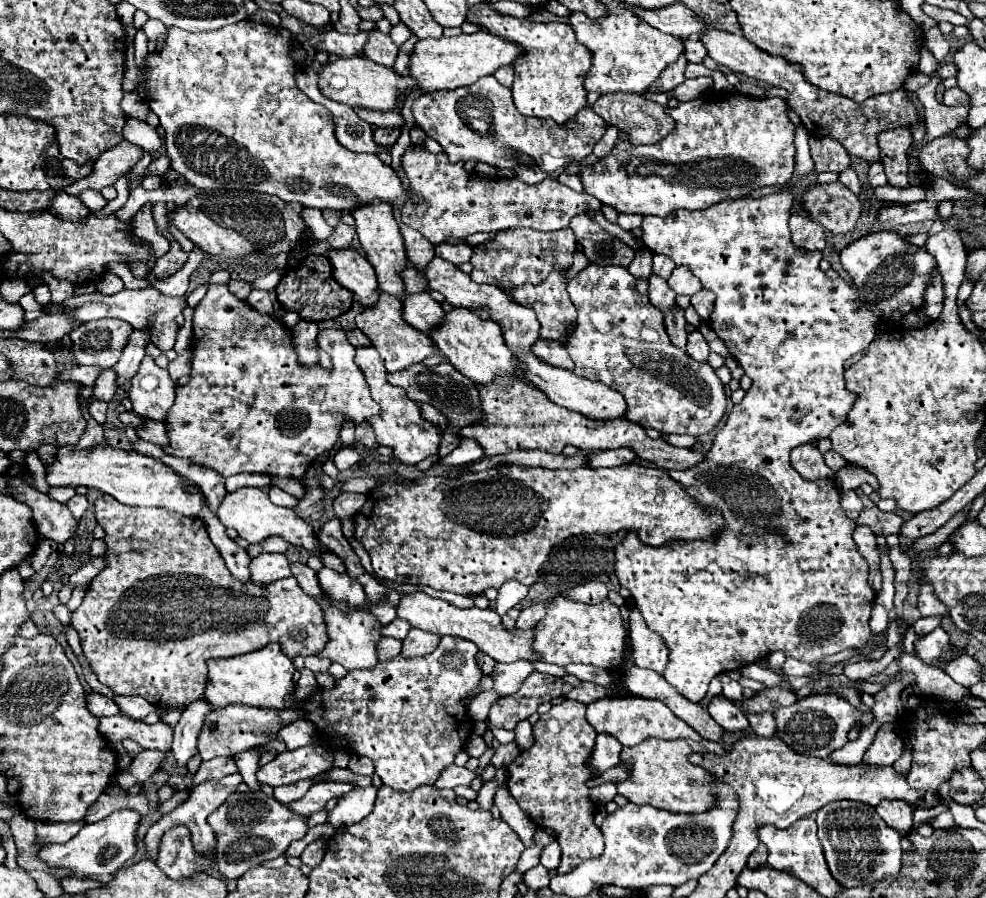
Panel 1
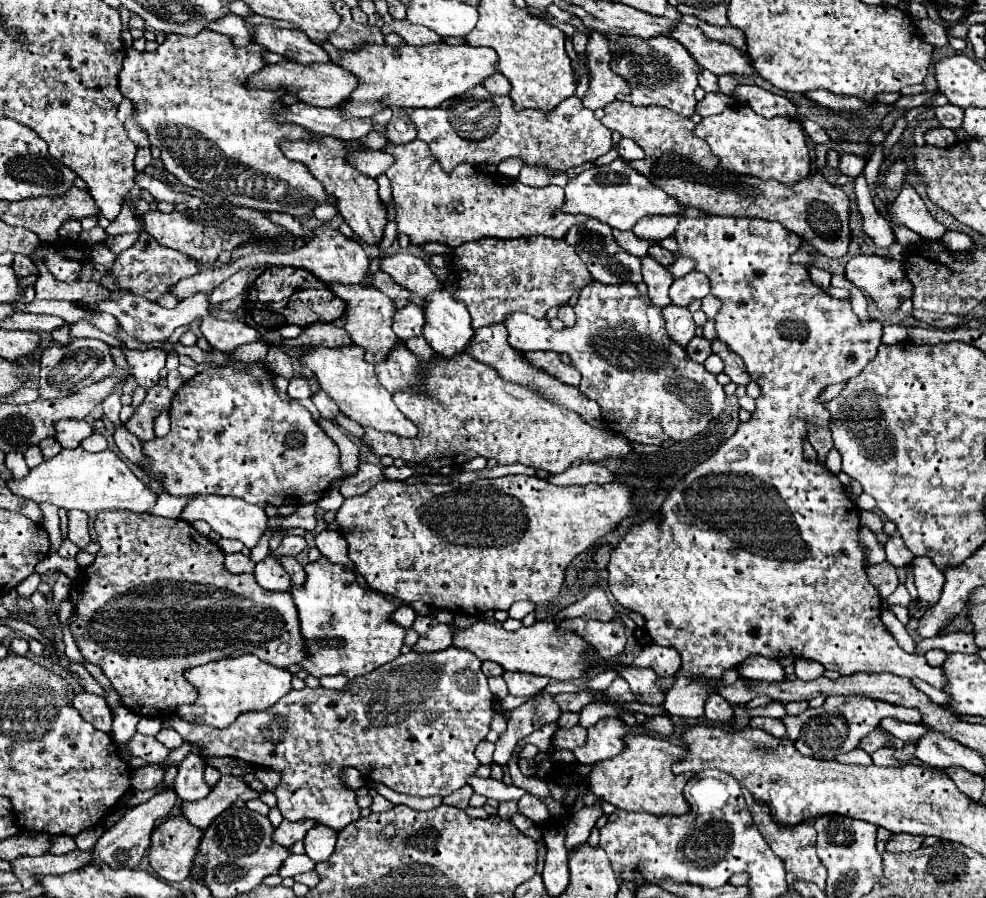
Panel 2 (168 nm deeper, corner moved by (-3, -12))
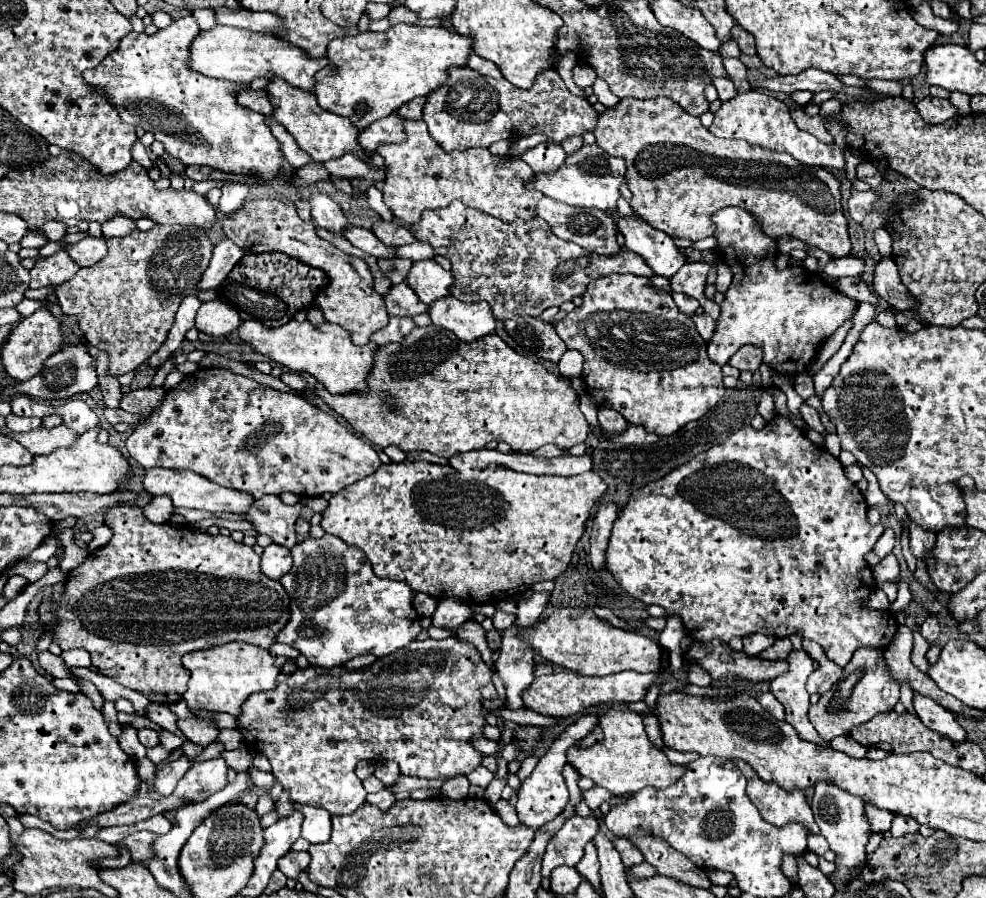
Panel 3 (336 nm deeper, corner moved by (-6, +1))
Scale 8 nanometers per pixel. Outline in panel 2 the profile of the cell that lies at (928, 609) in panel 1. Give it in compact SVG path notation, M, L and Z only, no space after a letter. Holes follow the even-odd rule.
M915 557L911 563L913 577L915 577L915 587L919 591L919 603L923 607L931 607L939 601L945 577L943 571L939 571L931 559L927 557Z

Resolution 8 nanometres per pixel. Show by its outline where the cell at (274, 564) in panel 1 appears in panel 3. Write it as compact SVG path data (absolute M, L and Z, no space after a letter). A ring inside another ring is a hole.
M270 544L262 552L262 572L274 580L280 580L292 568L290 550L278 544Z

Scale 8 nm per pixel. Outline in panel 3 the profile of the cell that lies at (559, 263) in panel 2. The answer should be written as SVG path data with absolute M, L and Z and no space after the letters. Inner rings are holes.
M458 200L442 210L424 210L422 220L412 226L412 232L420 242L428 242L434 252L452 262L452 296L460 302L490 302L498 322L514 316L540 316L550 306L560 306L582 296L588 282L600 276L614 272L632 272L636 276L654 274L638 254L626 248L616 256L598 256L552 234L542 218L502 222Z

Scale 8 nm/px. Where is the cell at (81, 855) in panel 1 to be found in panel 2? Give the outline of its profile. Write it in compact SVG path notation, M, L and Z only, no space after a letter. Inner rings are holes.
M169 787L161 793L157 793L155 797L151 797L149 801L129 809L123 819L117 821L117 825L113 825L111 829L107 829L101 839L97 841L95 845L95 855L93 855L93 863L99 865L99 863L107 863L111 869L121 869L121 867L137 867L139 861L143 859L143 855L147 853L147 847L149 847L149 837L151 837L151 831L155 827L155 821L169 815L169 807L173 809L177 797L175 797L175 791Z

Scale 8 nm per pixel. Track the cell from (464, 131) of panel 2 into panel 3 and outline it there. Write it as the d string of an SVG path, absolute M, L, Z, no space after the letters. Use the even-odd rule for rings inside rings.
M452 68L450 80L444 86L440 86L434 94L428 96L422 120L428 124L432 138L446 152L452 152L452 150L466 150L466 148L474 148L474 146L488 148L490 144L494 144L498 140L512 140L512 138L524 136L524 134L544 134L548 138L548 142L562 144L570 136L584 136L586 132L592 132L598 122L598 112L592 108L592 104L584 96L574 96L566 88L566 84L562 82L562 78L558 76L556 70L542 72L530 90L518 90L516 86L510 86L510 82L506 82L504 78L494 80L494 78L486 78L470 68Z

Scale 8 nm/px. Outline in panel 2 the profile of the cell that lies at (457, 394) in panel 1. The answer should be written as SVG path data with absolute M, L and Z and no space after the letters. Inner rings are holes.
M399 339L399 343L387 353L387 359L375 367L377 377L383 387L387 387L389 393L395 391L423 391L421 383L423 377L419 375L419 359L415 359L415 353L407 349L405 341Z

